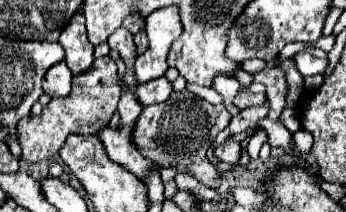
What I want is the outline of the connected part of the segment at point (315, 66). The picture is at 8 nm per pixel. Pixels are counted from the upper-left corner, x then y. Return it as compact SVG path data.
M305 48L293 56L301 76L315 76L327 70L327 54L319 48Z

